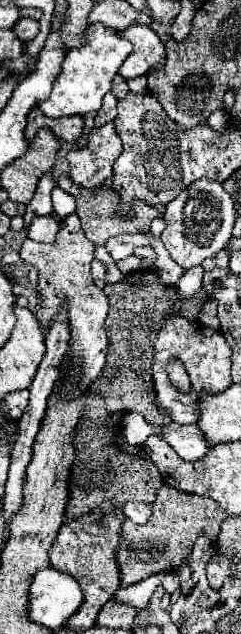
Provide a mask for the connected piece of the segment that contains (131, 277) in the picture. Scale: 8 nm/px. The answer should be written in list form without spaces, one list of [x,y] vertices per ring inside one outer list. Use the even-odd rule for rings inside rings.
[[[137,270],[127,274],[117,284],[105,284],[103,292],[109,298],[109,314],[105,322],[105,330],[109,336],[107,360],[101,374],[91,392],[101,398],[103,406],[108,412],[141,413],[145,420],[154,426],[163,426],[171,423],[169,412],[165,412],[156,401],[156,393],[151,378],[151,364],[155,354],[155,340],[159,328],[165,324],[169,316],[185,316],[187,320],[197,320],[201,306],[209,300],[209,294],[201,288],[195,296],[181,300],[173,286],[165,286],[155,270]],[[121,366],[121,370],[117,370]],[[97,388],[97,390],[95,390]]]

